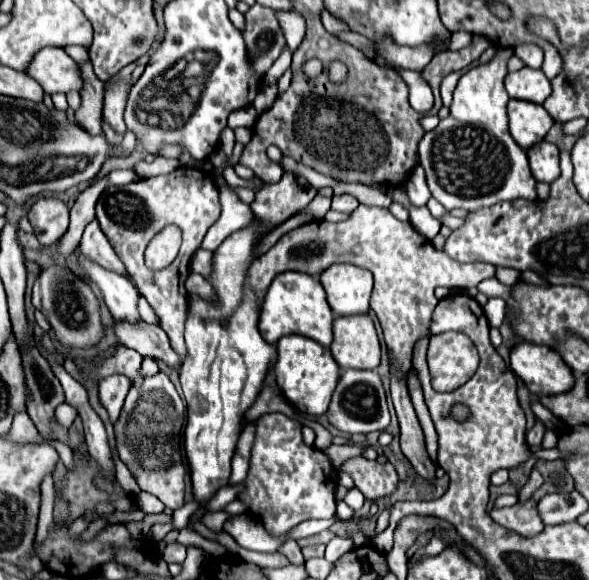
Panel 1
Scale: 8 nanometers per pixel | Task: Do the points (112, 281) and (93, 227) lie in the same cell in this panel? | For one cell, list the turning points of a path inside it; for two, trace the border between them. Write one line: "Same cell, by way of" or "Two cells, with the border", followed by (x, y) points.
Two cells, with the border (79, 252), (88, 255), (88, 258), (95, 259), (97, 263), (100, 263), (100, 266), (119, 271), (120, 274), (129, 278)

